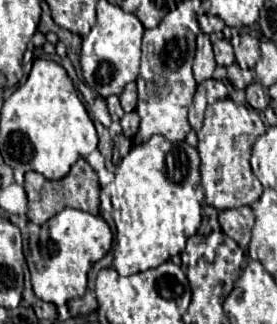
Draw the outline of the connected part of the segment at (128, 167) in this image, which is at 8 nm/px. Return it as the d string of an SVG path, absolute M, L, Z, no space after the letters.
M153 135L151 139L133 145L131 151L123 157L121 165L117 167L113 183L109 183L103 191L109 195L113 205L111 215L117 227L113 265L119 275L133 275L139 271L159 267L161 263L169 261L173 255L179 255L185 249L187 239L193 237L199 229L204 199L199 177L199 155L197 149L185 141L171 143L163 135Z

